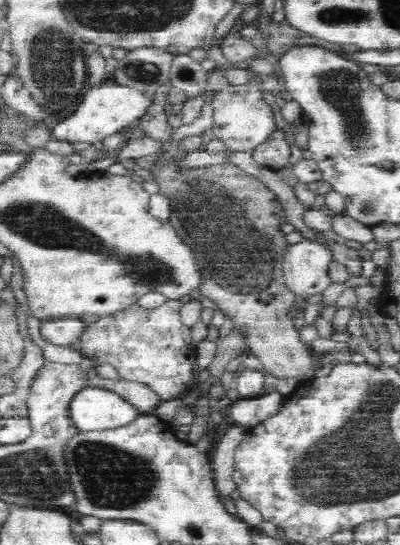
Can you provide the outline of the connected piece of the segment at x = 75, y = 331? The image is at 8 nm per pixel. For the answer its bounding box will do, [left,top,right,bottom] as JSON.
[33,316,86,346]

